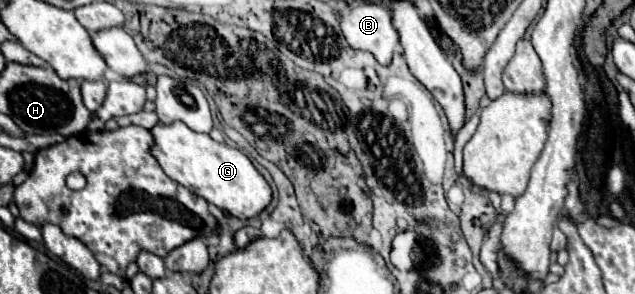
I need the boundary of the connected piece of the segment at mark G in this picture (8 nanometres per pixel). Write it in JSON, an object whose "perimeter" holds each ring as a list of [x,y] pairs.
{"perimeter":[[[180,121],[170,125],[158,123],[150,129],[150,133],[154,137],[150,151],[164,173],[218,209],[238,219],[250,219],[270,203],[272,191],[266,179],[256,171],[252,161],[240,149],[228,147],[226,143],[216,143],[208,133],[196,133]]]}

